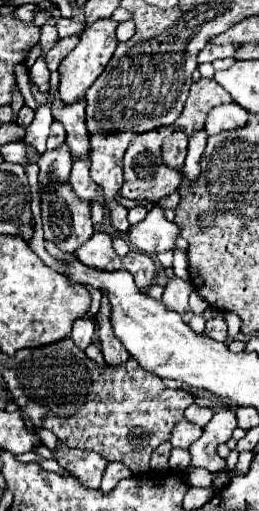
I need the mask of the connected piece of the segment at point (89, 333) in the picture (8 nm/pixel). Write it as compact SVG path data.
M86 314L80 322L74 324L70 338L74 340L74 344L78 344L80 348L86 350L86 346L88 346L88 344L92 342L92 338L94 338L94 330L96 330L96 324L90 320L90 314Z

